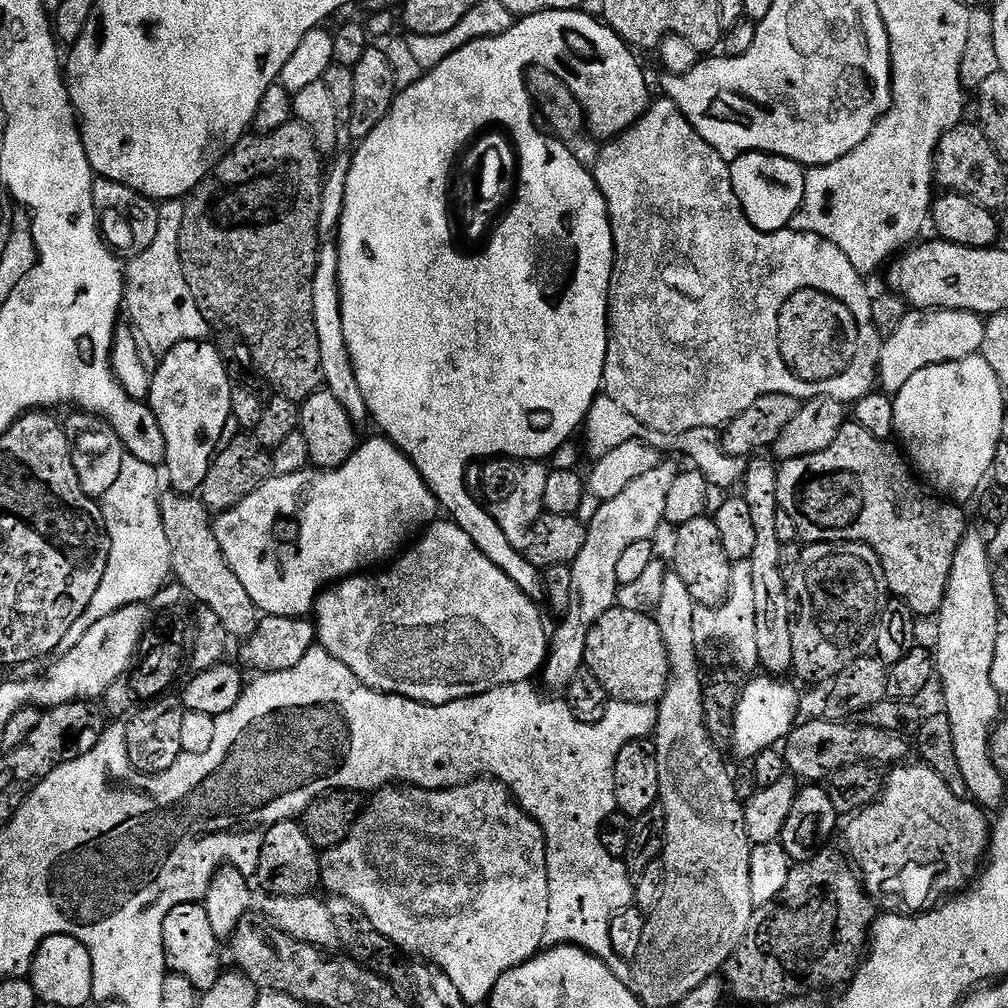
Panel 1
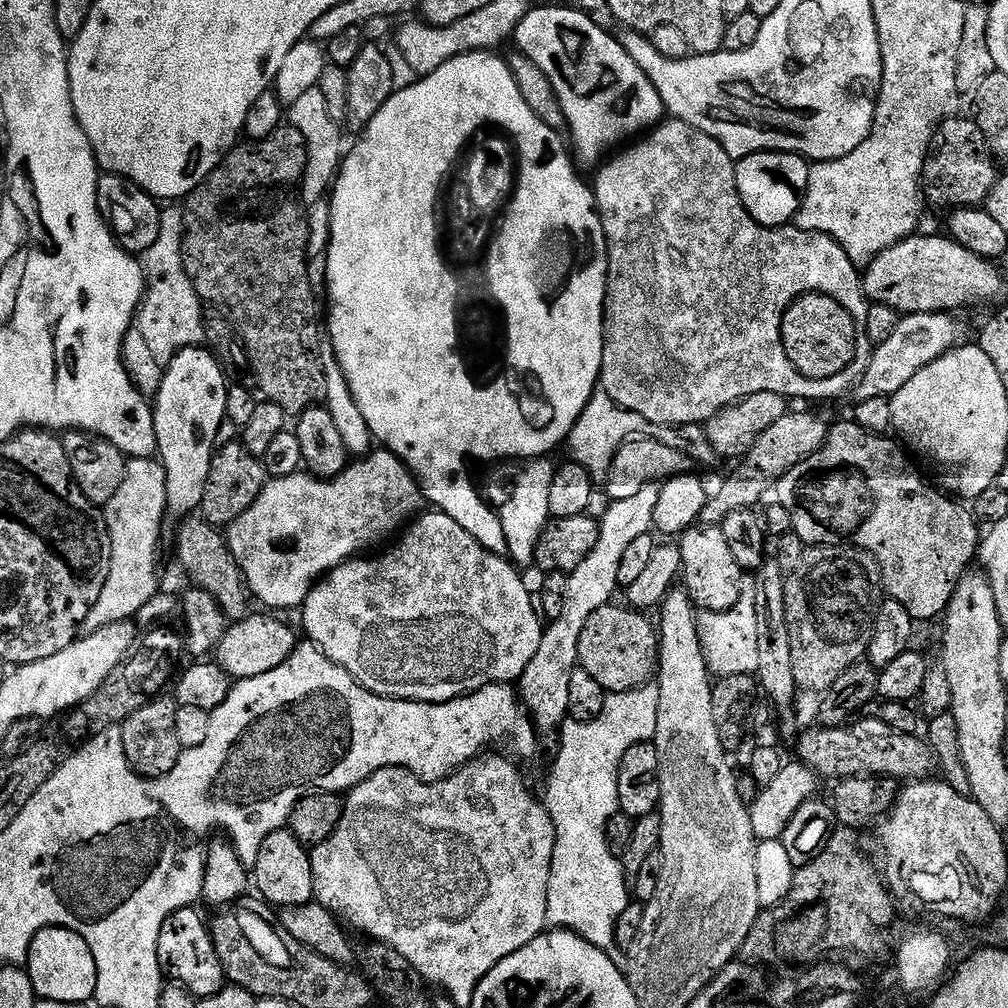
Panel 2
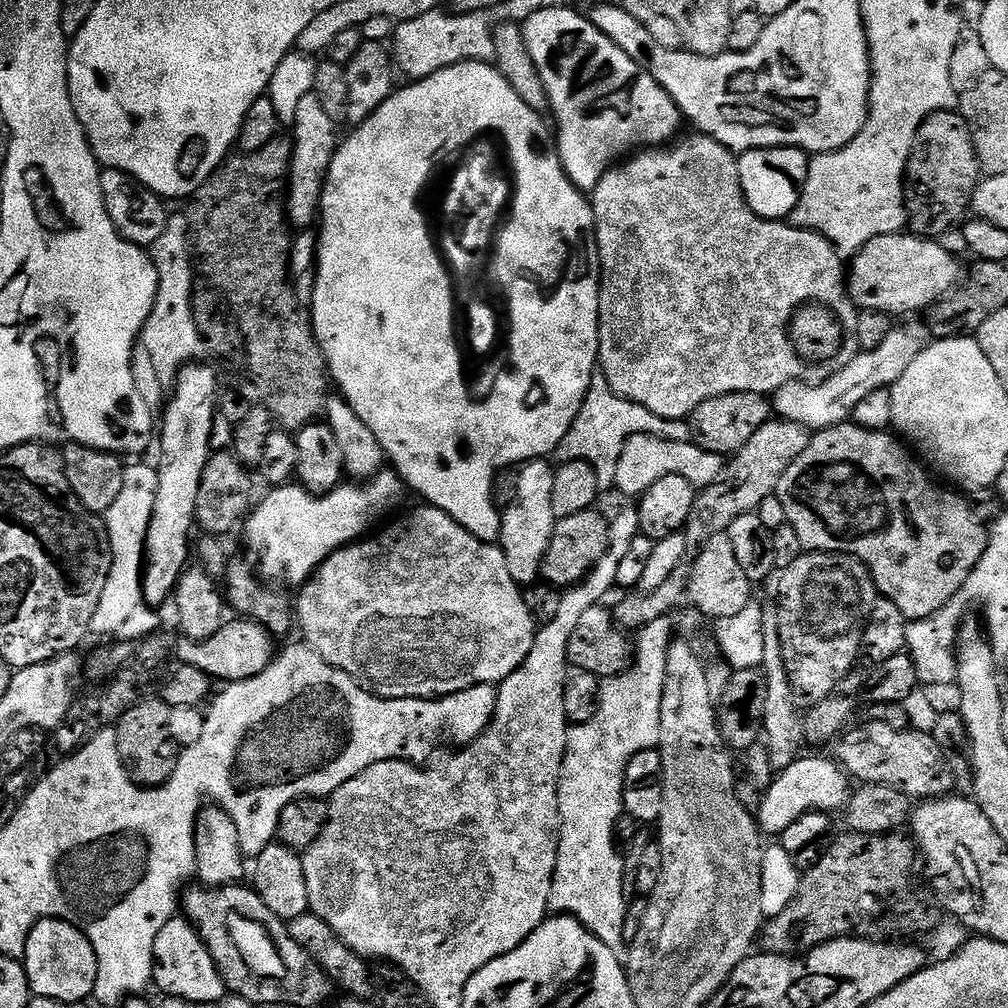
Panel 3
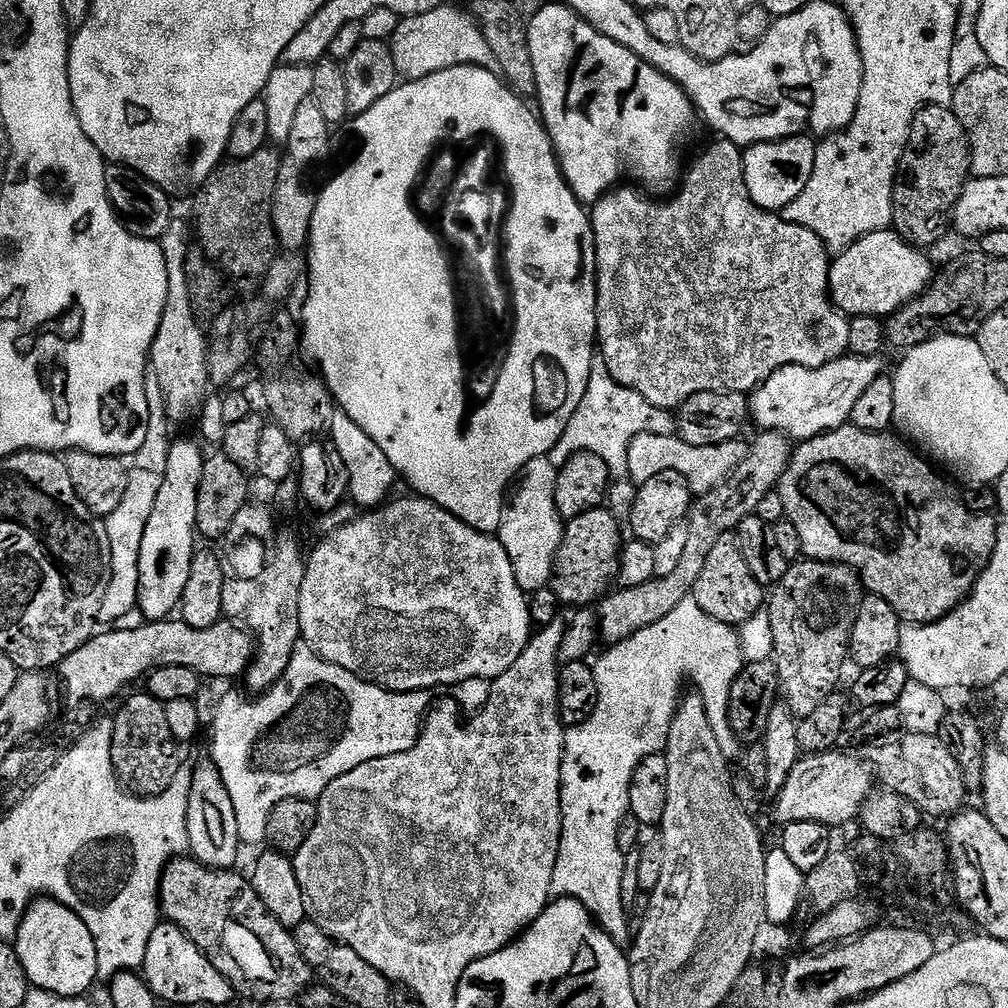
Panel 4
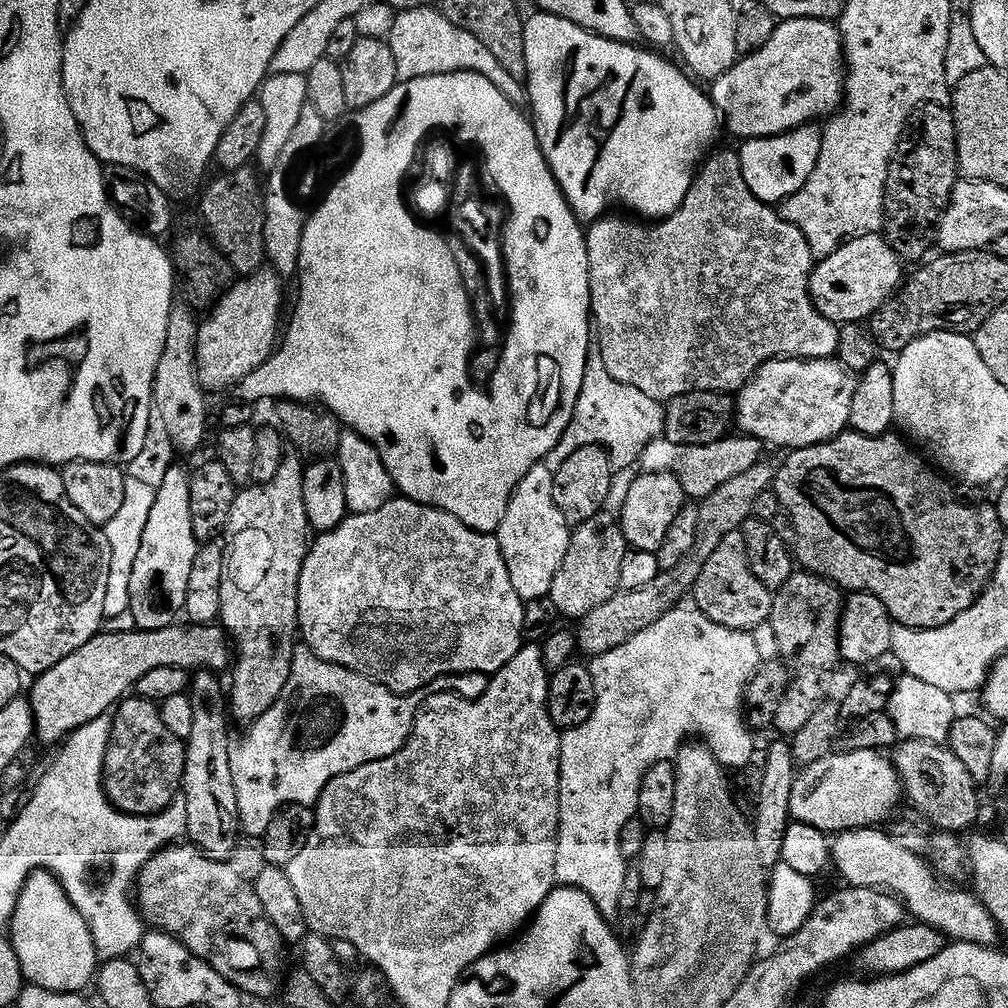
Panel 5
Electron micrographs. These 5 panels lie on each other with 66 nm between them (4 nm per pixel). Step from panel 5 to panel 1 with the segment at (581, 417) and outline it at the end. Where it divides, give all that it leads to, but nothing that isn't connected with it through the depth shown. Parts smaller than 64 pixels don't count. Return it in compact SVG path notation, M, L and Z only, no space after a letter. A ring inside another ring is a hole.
M603 394L597 396L596 401L590 406L588 419L582 425L582 436L583 432L585 440L583 443L586 445L587 455L589 452L592 458L604 456L623 443L640 440L655 445L661 453L677 452L678 455L685 456L692 463L689 465L695 471L700 472L702 478L706 478L706 482L713 489L732 488L735 484L739 485L744 479L745 465L742 463L741 457L726 454L721 433L717 429L702 426L694 430L679 432L676 437L655 432L642 426L642 422L638 422L638 418L626 414L626 410L622 410L622 406L618 406L618 402L614 402L614 398ZM586 443L588 443L588 448Z

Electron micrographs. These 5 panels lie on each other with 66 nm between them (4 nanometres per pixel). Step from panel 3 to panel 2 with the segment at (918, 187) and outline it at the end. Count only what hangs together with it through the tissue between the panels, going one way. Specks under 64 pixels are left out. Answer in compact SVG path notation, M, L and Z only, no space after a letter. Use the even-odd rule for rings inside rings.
M949 118L941 122L928 147L922 191L931 207L933 204L936 208L955 210L983 205L998 179L998 165L986 146L986 138L982 138L982 130L976 125L975 119L960 119Z

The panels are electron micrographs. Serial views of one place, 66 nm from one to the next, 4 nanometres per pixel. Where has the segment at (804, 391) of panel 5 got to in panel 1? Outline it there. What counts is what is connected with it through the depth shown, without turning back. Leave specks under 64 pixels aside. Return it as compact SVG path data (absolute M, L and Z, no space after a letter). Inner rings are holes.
M945 308L909 311L908 316L902 318L902 326L881 343L879 387L885 393L895 394L918 374L918 370L926 370L926 366L958 362L977 355L982 346L984 325L985 321L975 312Z

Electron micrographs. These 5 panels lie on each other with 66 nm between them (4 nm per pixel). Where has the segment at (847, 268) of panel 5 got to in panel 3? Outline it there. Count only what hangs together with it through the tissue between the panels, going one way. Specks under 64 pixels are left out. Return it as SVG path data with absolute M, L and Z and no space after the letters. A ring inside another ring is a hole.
M895 232L874 238L851 257L846 272L848 295L856 307L865 312L887 312L893 318L907 312L920 312L932 307L961 283L960 264L936 238Z

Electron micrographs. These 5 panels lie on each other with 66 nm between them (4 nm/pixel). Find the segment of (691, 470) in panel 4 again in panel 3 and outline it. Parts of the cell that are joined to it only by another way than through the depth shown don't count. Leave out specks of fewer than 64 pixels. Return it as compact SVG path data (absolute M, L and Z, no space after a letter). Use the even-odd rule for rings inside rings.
M632 435L623 447L622 456L619 458L615 489L633 498L638 498L648 492L654 482L658 482L661 478L674 476L686 479L697 490L703 490L712 484L719 483L725 472L725 457L705 448L699 448L694 442L682 443L670 439L659 439L652 435Z

